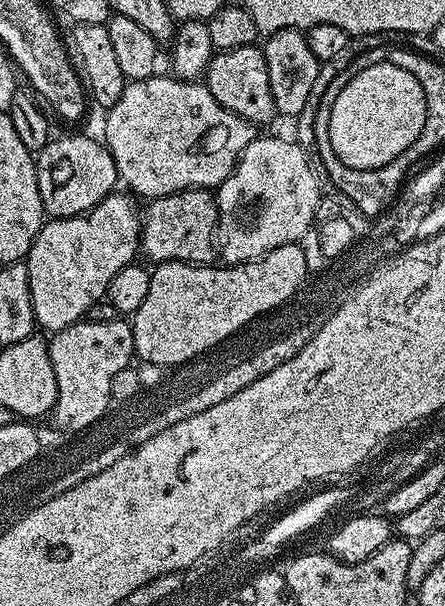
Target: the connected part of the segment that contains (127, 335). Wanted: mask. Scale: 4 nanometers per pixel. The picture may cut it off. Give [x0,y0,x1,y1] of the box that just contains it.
[49,317,135,432]

